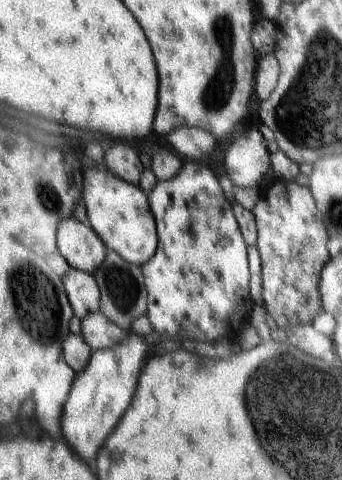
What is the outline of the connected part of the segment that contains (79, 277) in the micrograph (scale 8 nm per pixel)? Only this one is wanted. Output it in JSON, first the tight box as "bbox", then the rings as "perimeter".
{"bbox":[63,268,100,319],"perimeter":[[[70,268],[63,277],[63,286],[78,319],[100,312],[100,291],[93,275]]]}

